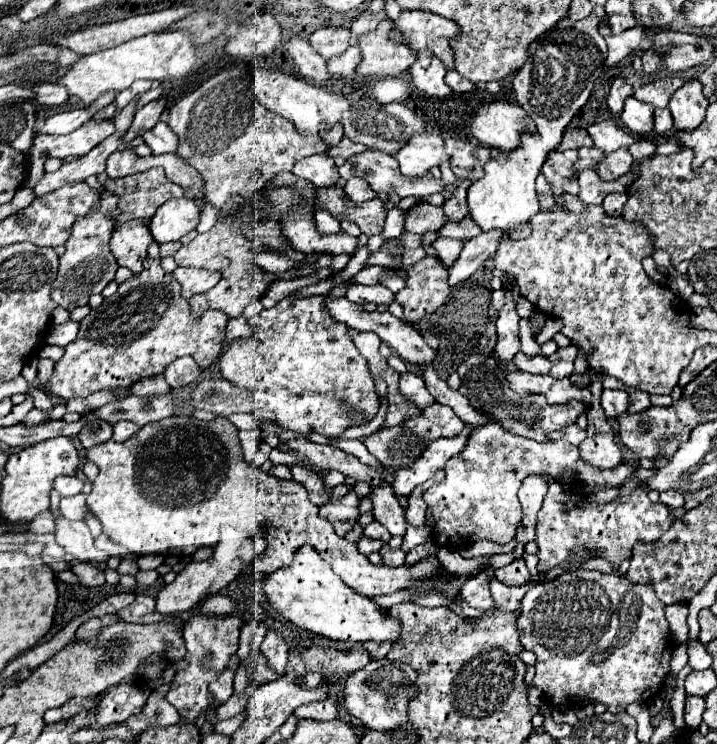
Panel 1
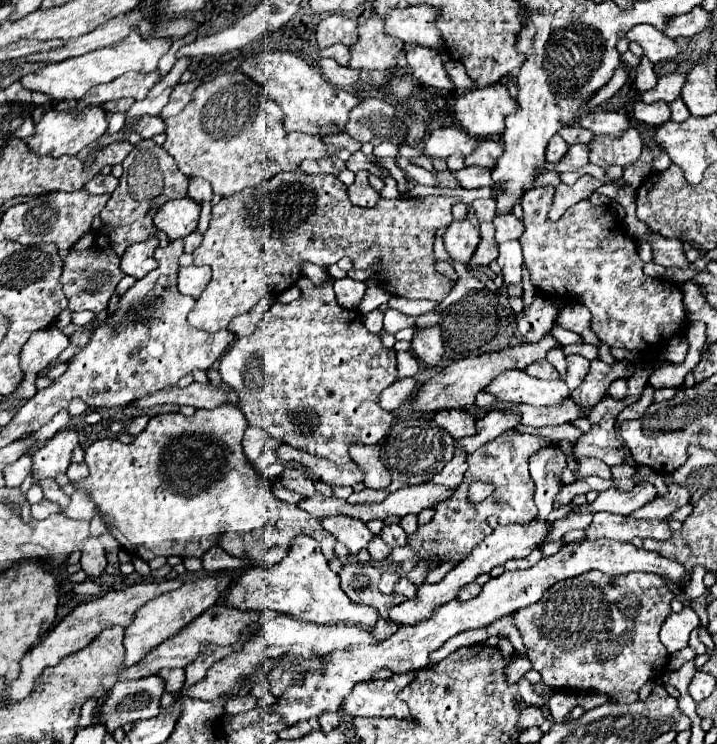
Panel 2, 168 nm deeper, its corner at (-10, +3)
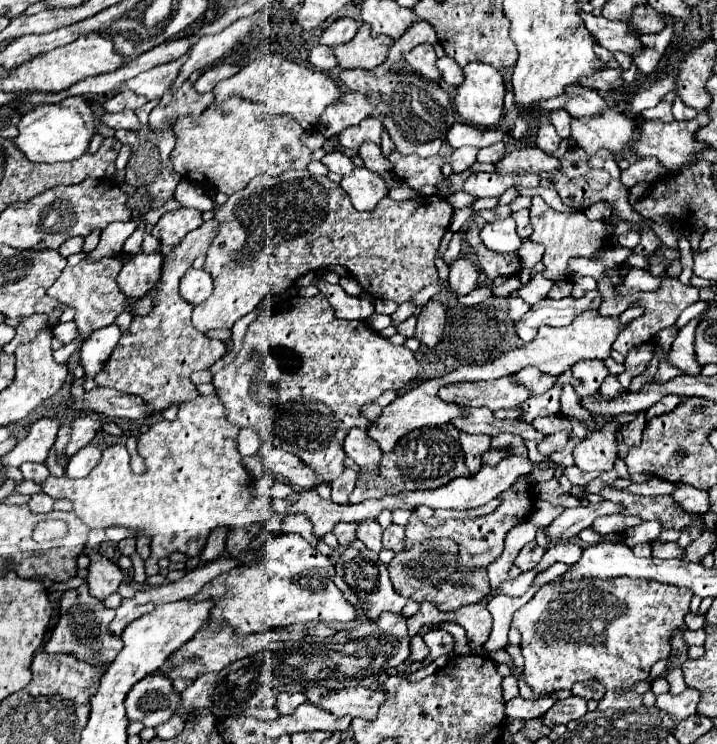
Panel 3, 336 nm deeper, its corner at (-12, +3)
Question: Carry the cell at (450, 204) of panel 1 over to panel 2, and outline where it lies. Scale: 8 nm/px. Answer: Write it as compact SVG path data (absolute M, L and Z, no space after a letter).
M468 219L462 223L452 223L444 233L444 247L452 261L470 263L470 257L474 255L476 247L480 243L480 231L476 225L472 225Z

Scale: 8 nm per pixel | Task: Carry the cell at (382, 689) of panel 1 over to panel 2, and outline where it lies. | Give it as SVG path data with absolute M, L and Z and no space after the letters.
M380 679L380 681L366 681L366 683L358 683L354 685L352 693L342 701L342 709L344 713L352 715L352 717L398 717L398 719L406 719L410 713L406 709L406 703L398 699L398 691L404 687L398 687L398 683L392 679Z

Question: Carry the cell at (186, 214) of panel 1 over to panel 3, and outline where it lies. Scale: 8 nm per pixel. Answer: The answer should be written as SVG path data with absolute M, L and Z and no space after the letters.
M182 207L182 209L176 209L176 211L164 213L160 217L160 221L154 225L152 235L156 239L160 239L160 243L174 247L174 245L180 243L180 239L186 233L198 229L202 223L204 223L202 221L202 211Z

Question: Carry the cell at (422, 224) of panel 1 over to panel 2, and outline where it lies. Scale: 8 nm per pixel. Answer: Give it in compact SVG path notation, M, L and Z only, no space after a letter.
M302 171L276 173L258 187L244 189L238 195L230 195L212 207L210 227L204 233L204 241L194 249L196 265L210 265L212 279L202 297L196 299L194 309L188 315L188 323L196 329L216 333L226 329L228 323L246 311L250 311L262 297L274 297L294 285L302 275L306 261L320 267L338 263L342 257L350 257L354 269L374 269L384 275L382 287L390 295L406 299L432 299L440 303L454 287L454 283L442 277L434 269L434 235L440 227L452 223L452 207L458 197L422 197L422 199L380 199L368 183L368 171L358 171L356 179L348 187L334 175L310 175Z

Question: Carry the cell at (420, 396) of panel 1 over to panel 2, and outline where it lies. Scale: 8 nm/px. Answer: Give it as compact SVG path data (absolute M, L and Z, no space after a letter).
M406 377L406 379L398 379L394 385L390 385L388 389L384 389L378 397L378 405L384 411L394 411L400 405L404 405L406 401L410 401L410 397L414 397L414 389L418 389L416 379Z

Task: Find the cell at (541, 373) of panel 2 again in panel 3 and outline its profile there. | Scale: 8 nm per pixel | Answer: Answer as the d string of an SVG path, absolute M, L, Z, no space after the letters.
M528 367L522 369L514 375L514 379L522 385L526 385L530 389L530 395L540 395L544 391L548 391L552 385L556 385L558 377L556 375L548 375L548 373L540 373L540 369L536 367Z

